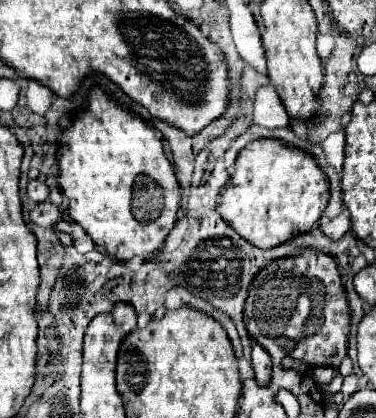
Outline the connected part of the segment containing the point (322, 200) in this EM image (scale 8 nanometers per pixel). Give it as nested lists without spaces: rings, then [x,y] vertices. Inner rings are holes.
[[[254,140],[240,152],[236,160],[236,172],[230,178],[230,184],[226,184],[220,192],[218,214],[252,246],[268,248],[288,242],[294,234],[304,234],[306,230],[312,230],[312,226],[320,220],[322,212],[326,210],[328,198],[330,198],[328,180],[320,170],[318,162],[310,154],[286,146],[280,140]]]

